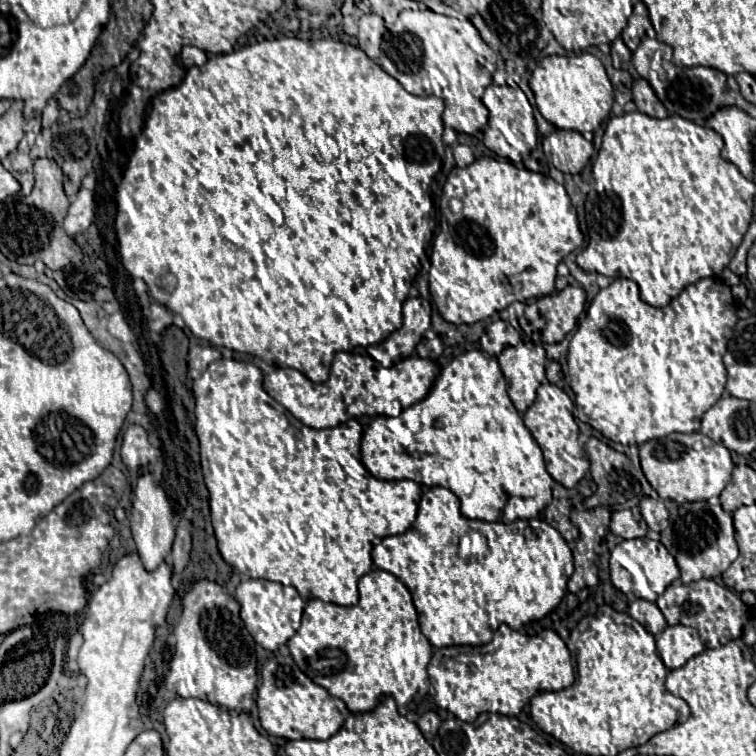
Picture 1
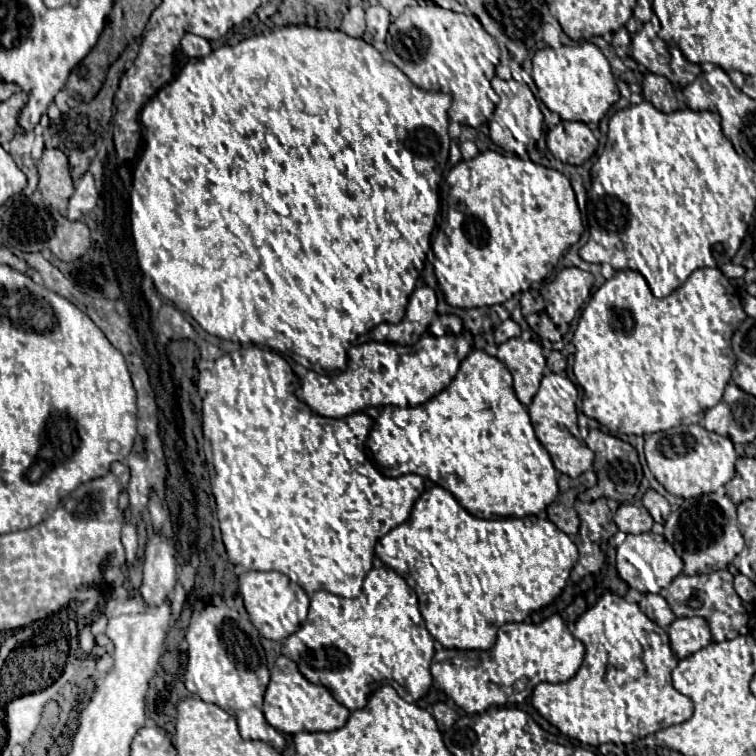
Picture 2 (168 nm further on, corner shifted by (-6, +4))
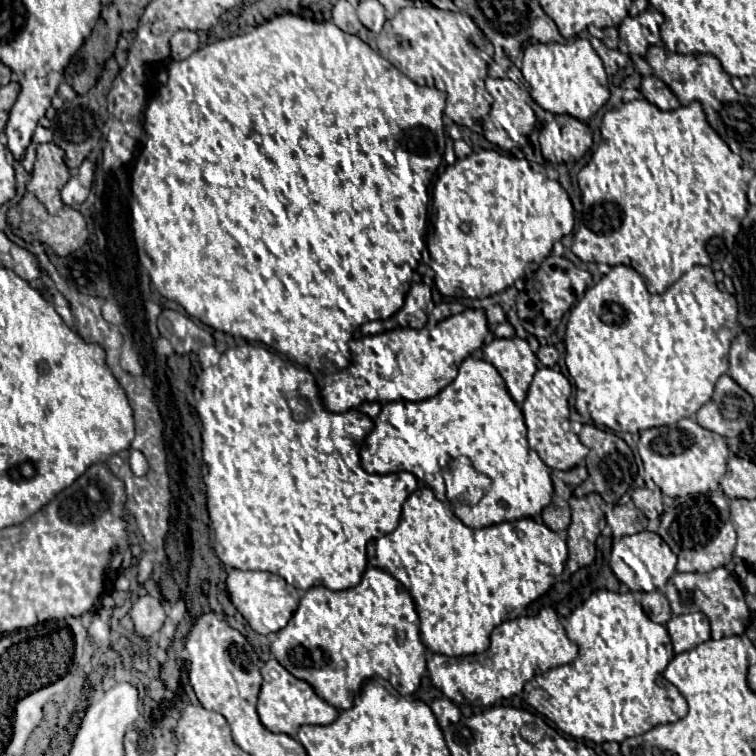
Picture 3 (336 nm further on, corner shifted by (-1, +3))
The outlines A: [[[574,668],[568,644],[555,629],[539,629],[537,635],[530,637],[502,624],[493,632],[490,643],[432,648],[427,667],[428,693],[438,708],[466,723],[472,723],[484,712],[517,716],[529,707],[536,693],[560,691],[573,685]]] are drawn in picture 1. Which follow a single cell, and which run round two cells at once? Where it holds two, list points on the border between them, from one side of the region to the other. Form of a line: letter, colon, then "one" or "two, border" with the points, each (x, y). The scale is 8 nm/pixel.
A: one

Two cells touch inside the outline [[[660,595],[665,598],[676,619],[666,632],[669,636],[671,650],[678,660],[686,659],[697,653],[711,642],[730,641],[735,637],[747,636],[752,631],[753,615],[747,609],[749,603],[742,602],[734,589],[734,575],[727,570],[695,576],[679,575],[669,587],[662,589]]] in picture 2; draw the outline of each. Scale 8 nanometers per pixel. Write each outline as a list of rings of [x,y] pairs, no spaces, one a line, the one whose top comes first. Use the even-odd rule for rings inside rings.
[[[727,570],[695,576],[679,575],[669,587],[662,589],[660,595],[665,598],[676,618],[703,617],[709,625],[712,642],[730,641],[735,637],[747,636],[752,631],[753,615],[747,609],[749,603],[742,602],[734,589],[734,575]]]
[[[703,617],[676,618],[666,632],[678,660],[686,659],[712,642],[709,625]]]

